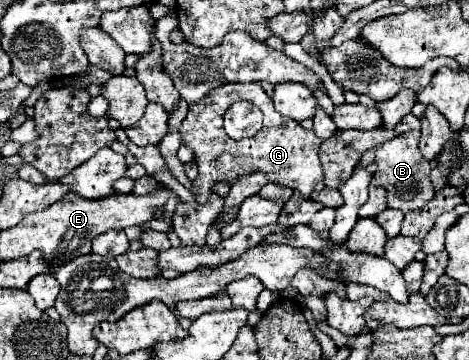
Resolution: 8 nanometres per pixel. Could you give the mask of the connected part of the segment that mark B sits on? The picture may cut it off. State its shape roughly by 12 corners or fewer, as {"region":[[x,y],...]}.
{"region":[[419,131],[365,151],[371,183],[403,213],[435,197]]}

